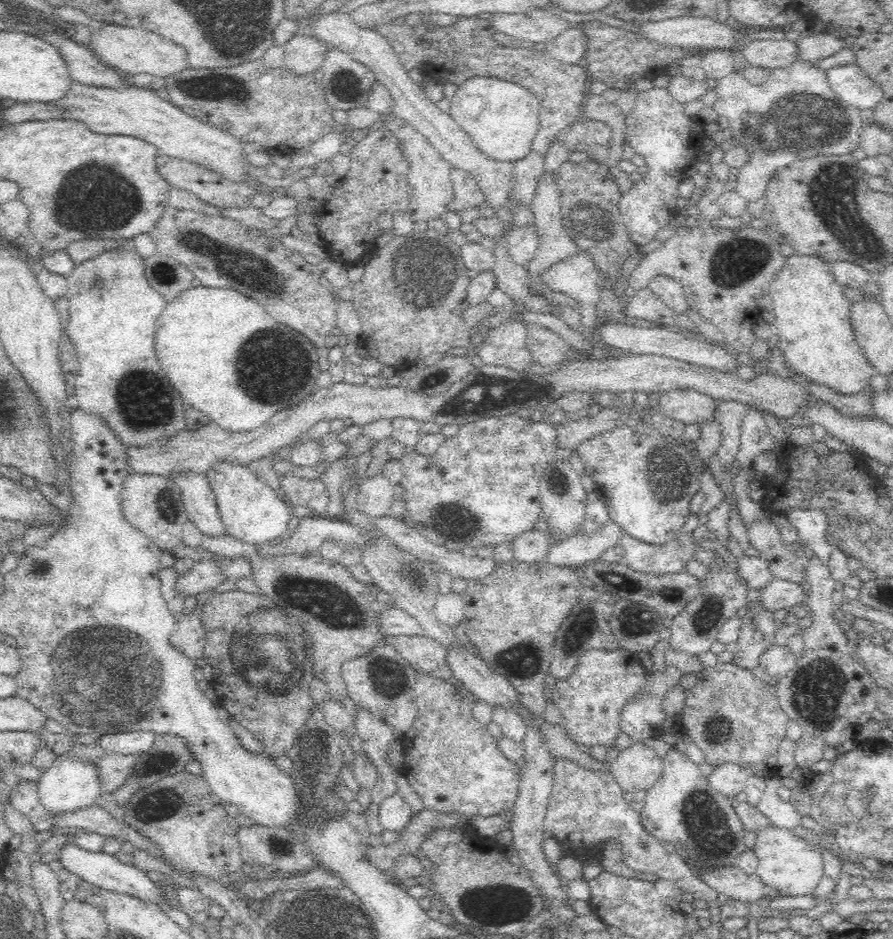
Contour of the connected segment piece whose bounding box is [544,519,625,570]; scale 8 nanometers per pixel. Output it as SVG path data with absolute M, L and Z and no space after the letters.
M612 519L591 535L578 534L562 538L551 545L544 562L556 567L579 570L585 564L600 559L603 552L620 543L625 532Z

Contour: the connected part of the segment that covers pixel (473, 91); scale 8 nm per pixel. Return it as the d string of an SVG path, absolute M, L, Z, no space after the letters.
M474 77L458 85L449 114L490 158L516 162L527 155L539 127L540 99L526 87L504 79Z

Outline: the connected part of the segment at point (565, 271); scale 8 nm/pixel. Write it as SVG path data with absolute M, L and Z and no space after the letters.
M578 249L575 255L554 264L549 270L546 270L541 275L541 282L550 291L562 294L564 300L572 299L576 301L579 304L578 311L583 318L584 324L594 326L597 317L594 314L595 306L601 295L599 270L588 250Z

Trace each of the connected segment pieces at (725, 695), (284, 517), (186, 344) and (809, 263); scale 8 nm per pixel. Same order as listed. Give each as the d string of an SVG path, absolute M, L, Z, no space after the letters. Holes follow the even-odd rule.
M734 662L717 663L715 667L706 667L706 670L698 676L694 688L685 690L685 696L685 707L677 722L686 730L686 744L694 743L704 753L706 763L714 768L722 764L734 764L746 771L748 776L756 775L764 778L776 776L777 752L780 742L787 735L789 719L780 707L775 685L761 681ZM712 716L718 716L714 724Z
M222 459L205 474L225 526L225 532L250 545L277 544L288 537L297 520L298 511L275 494L260 475L252 473L248 465Z
M190 288L184 290L158 318L156 356L162 372L178 390L184 404L203 412L210 421L229 431L249 431L260 427L276 411L298 404L312 394L321 373L322 359L302 334L274 322L256 300L244 298L232 288Z
M793 253L785 258L782 270L778 272L774 282L769 286L769 298L776 314L772 324L773 345L782 351L784 363L793 372L799 372L806 380L814 384L830 386L840 394L852 395L866 390L874 376L874 368L868 364L858 342L854 340L852 324L850 324L850 302L842 292L842 286L830 271L828 262L812 255Z

